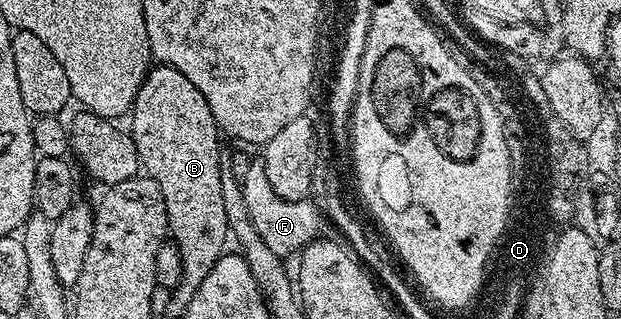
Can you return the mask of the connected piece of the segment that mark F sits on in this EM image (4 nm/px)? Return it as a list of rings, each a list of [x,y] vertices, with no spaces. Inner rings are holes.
[[[262,158],[251,159],[249,173],[245,173],[241,184],[248,217],[254,228],[257,229],[257,233],[261,235],[262,240],[266,245],[269,245],[269,248],[273,249],[273,253],[282,257],[288,257],[291,254],[294,256],[296,253],[302,252],[303,248],[320,234],[320,208],[310,198],[282,199],[272,185],[269,185]]]

